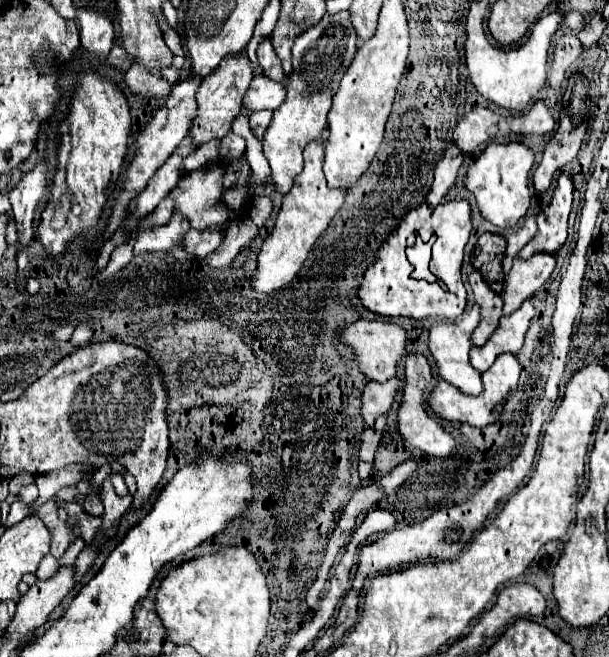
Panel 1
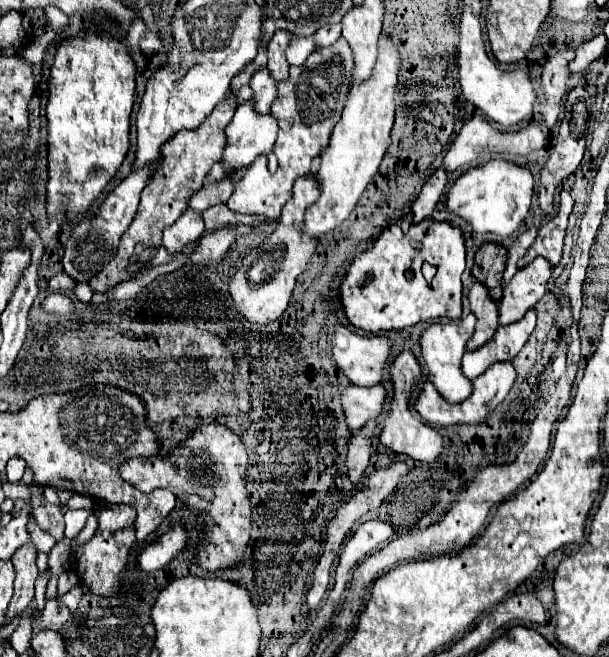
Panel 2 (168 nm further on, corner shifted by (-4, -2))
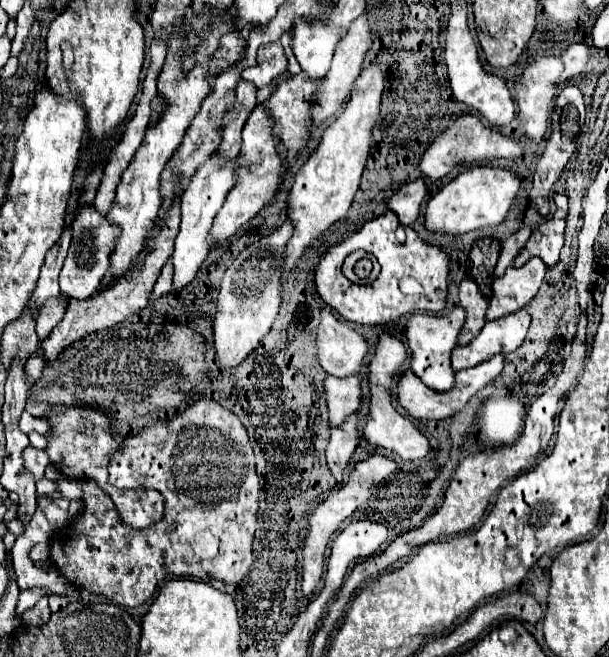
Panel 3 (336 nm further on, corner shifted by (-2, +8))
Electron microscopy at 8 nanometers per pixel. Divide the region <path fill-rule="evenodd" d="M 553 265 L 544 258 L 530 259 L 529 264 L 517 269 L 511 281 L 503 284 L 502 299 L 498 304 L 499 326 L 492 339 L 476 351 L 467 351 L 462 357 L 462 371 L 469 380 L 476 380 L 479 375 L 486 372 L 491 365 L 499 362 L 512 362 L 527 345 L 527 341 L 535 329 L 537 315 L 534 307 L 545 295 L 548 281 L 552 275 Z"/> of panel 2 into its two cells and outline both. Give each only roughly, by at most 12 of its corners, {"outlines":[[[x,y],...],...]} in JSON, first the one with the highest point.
{"outlines":[[[533,258],[503,284],[499,326],[515,323],[545,295],[552,268]],[[532,308],[515,323],[498,326],[488,343],[463,355],[474,381],[491,365],[512,362],[536,323]]]}

